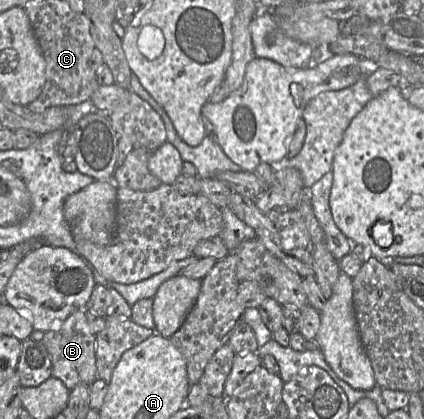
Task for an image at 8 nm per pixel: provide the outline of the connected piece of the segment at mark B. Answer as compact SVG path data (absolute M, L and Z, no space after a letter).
M75 310L59 326L43 335L43 343L52 363L52 376L61 380L71 391L78 384L91 385L99 377L95 356L95 336L87 322L84 311Z

